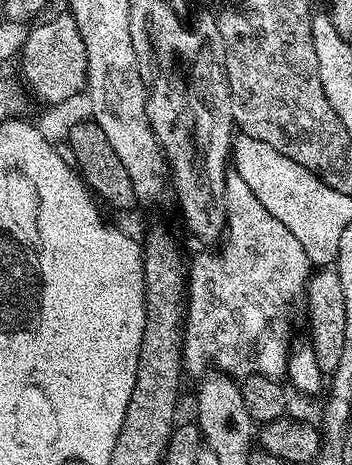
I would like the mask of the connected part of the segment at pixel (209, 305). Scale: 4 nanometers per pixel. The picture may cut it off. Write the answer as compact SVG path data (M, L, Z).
M229 169L224 173L222 202L224 204L224 229L222 242L219 244L219 247L221 246L220 252L212 251L216 249L204 249L204 252L193 263L192 260L190 263L190 290L186 295L186 318L184 321L184 371L187 374L200 377L215 368L217 372L230 375L237 381L242 381L248 375L265 375L271 379L283 380L288 374L288 353L290 350L288 319L284 314L288 311L288 302L291 299L296 299L299 295L301 298L305 294L308 277L313 270L312 262L306 257L306 249L302 249L298 237L294 237L294 233L290 233L290 229L286 229L286 225L282 225L282 221L278 221L278 217L266 213L262 201L258 201L258 197L254 197L254 193L250 193L250 185L246 185L246 181L242 181L242 177L238 177L238 173L234 169Z

